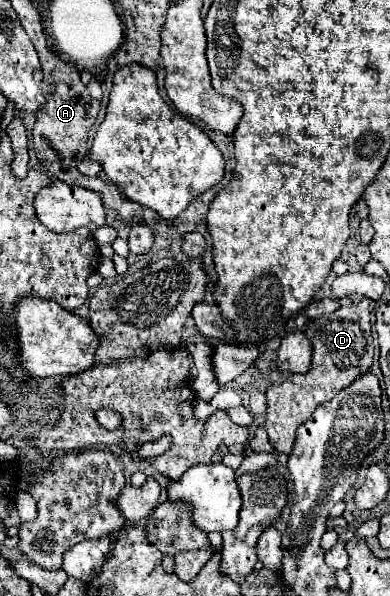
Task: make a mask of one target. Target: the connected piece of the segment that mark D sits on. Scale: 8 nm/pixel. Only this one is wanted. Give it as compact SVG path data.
M361 298L357 304L339 306L335 312L325 314L321 318L309 320L305 336L311 340L313 346L313 360L307 374L295 374L287 378L279 386L271 386L267 390L267 416L265 416L265 430L269 434L269 442L279 452L289 454L295 430L311 418L317 406L329 402L339 390L349 386L355 378L365 374L373 362L373 338L371 338L371 324L369 314L373 310L373 300Z

